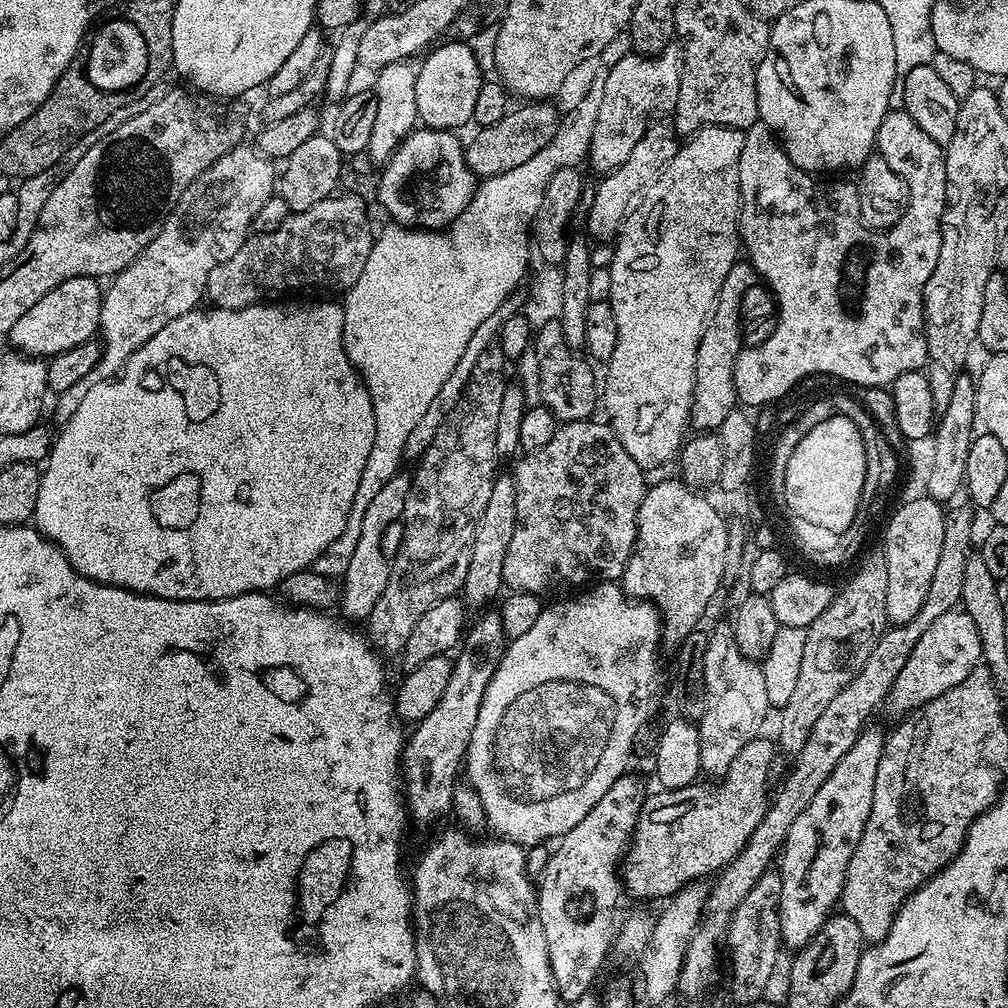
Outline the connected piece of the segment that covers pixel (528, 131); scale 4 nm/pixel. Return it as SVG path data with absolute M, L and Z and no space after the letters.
M524 102L521 108L513 107L502 118L502 122L494 122L494 126L486 126L479 129L472 141L467 141L464 149L464 157L470 166L470 170L478 178L487 178L506 174L506 170L514 170L534 158L546 142L554 138L562 123L562 116L556 113L552 102Z

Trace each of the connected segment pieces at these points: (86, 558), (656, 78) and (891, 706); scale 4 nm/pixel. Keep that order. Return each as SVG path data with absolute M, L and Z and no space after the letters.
M320 298L315 302L304 302L308 304L288 304L292 302L265 302L255 304L242 310L222 310L211 306L203 310L187 312L174 322L162 326L150 342L146 342L135 352L126 363L120 375L112 377L111 380L102 382L94 386L86 398L82 398L82 403L78 410L74 410L74 418L70 418L59 429L60 437L57 435L52 441L51 449L48 453L46 463L43 465L40 474L40 485L38 486L38 502L36 503L36 515L34 517L34 527L37 532L44 535L44 539L52 541L59 546L66 554L70 566L78 576L85 576L95 584L109 584L115 588L125 588L131 592L140 592L143 596L157 596L167 600L225 600L241 596L247 592L263 592L275 589L290 574L298 574L311 569L312 563L324 553L326 546L346 530L346 522L350 518L350 510L354 502L354 494L358 494L358 482L362 482L362 470L366 470L366 458L370 458L370 450L374 446L374 406L368 393L368 387L360 379L360 374L356 367L350 362L350 358L344 349L344 310L339 303L331 304L333 301L328 298Z
M669 46L656 56L631 55L622 57L603 77L606 98L602 98L602 106L598 109L598 122L594 122L594 138L587 158L587 163L599 174L618 170L618 166L630 158L630 150L638 146L649 126L676 110L680 72L684 68L681 49Z
M953 610L946 614L939 615L929 627L926 634L919 638L918 643L914 645L914 650L910 650L910 658L906 658L906 666L902 666L898 678L894 678L894 686L888 691L886 709L895 718L904 718L909 714L915 713L926 702L938 698L938 694L946 694L946 690L951 690L970 674L981 663L982 641L978 636L978 627L974 626L974 619L970 614L963 610Z

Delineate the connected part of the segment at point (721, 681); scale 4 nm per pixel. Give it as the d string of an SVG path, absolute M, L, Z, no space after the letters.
M724 624L709 631L706 655L703 659L704 697L706 698L706 710L703 718L698 722L699 742L701 743L700 763L701 771L713 778L719 778L729 769L731 762L738 756L738 752L746 746L747 742L757 739L764 726L766 716L770 713L771 704L766 693L766 680L763 667L755 661L748 660L738 648L736 635L731 625Z

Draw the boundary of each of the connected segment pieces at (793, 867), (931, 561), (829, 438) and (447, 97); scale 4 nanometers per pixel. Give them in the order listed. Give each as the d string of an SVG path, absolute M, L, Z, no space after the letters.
M875 726L864 728L842 762L834 766L830 778L822 782L818 794L810 798L810 806L806 806L806 810L794 818L790 834L786 834L778 856L778 871L782 878L780 939L785 949L806 947L829 916L833 915L835 908L832 907L841 903L850 858L870 818L870 806L874 802L874 778L878 778L878 762L882 758L885 739L885 733L880 733Z
M926 494L905 501L884 528L882 555L886 562L886 614L889 625L905 624L918 614L942 553L946 512L941 501L931 500Z
M827 417L826 422L818 422L802 442L790 454L790 462L786 462L786 474L784 475L784 487L782 499L787 504L787 511L792 516L804 518L817 526L835 534L845 533L854 522L856 507L859 505L859 498L864 485L866 474L867 458L866 450L863 449L862 434L858 426L854 426L851 417Z
M455 43L444 44L441 48L433 47L419 61L421 64L418 64L414 95L418 97L419 123L425 128L460 130L464 123L467 125L471 121L474 114L474 101L478 99L482 83L480 60L472 53L471 43Z

